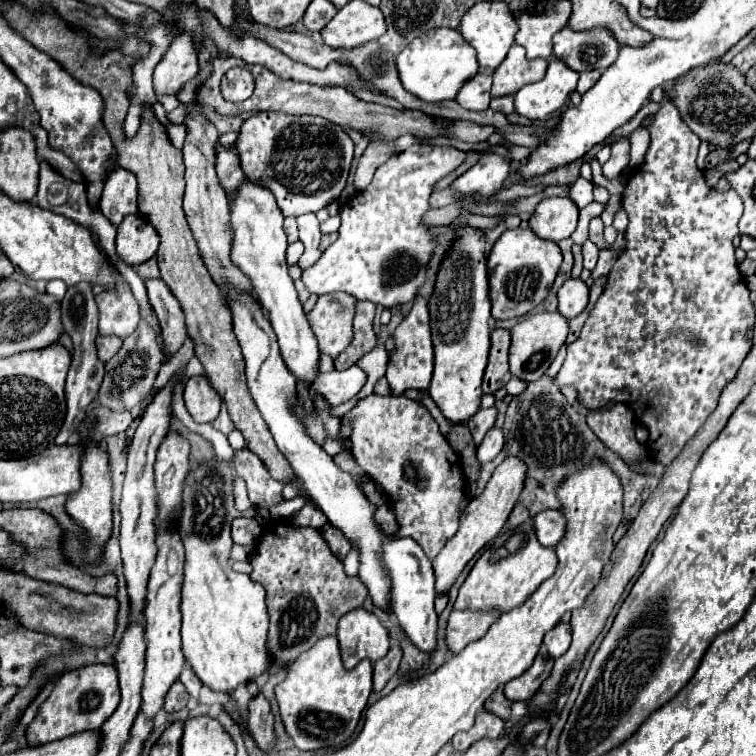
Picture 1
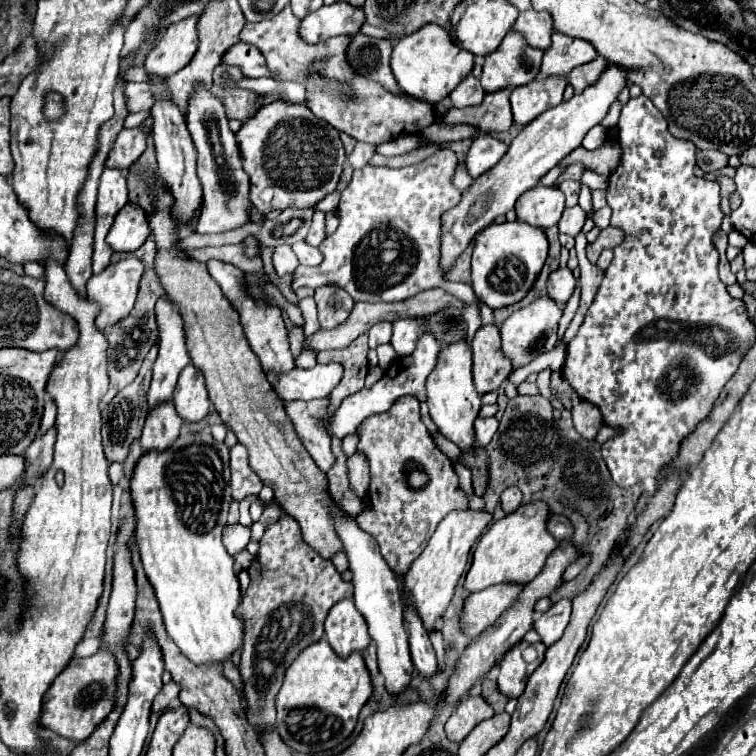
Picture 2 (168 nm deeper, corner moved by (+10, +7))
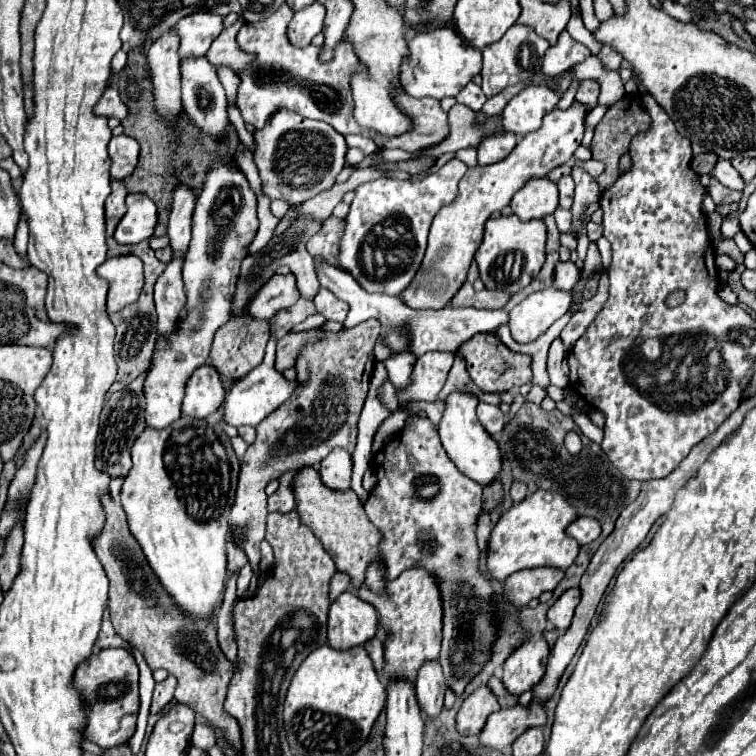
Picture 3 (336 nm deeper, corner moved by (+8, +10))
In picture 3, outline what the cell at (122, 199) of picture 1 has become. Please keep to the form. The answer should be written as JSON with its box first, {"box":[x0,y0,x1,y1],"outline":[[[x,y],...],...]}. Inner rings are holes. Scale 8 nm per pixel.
{"box":[105,179,127,237],"outline":[[[115,179],[111,181],[113,191],[105,201],[105,219],[107,219],[107,237],[113,237],[113,231],[117,227],[117,223],[121,221],[123,213],[125,213],[125,197],[127,197],[127,187],[123,179]]]}

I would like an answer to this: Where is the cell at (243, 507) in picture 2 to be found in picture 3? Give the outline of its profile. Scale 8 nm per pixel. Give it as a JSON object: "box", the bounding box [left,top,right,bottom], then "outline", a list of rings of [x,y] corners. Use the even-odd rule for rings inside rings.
{"box":[236,562,253,599],"outline":[[[247,562],[246,565],[240,570],[240,573],[237,579],[236,593],[239,599],[241,599],[243,593],[245,592],[245,589],[248,588],[252,576],[253,576],[252,568],[250,566],[250,563]]]}

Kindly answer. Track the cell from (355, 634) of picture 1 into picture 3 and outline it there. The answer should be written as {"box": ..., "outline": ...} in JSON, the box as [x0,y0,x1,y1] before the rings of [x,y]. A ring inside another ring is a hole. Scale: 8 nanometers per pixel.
{"box":[329,593,377,651],"outline":[[[341,593],[329,609],[329,645],[337,651],[347,651],[363,645],[377,631],[377,611],[371,603],[361,601],[355,593]]]}

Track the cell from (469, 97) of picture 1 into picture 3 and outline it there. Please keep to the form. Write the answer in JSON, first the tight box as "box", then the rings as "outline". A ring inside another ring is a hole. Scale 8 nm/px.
{"box":[455,83,487,111],"outline":[[[475,83],[465,85],[465,89],[463,89],[455,99],[457,99],[457,103],[471,107],[473,111],[479,111],[479,109],[485,105],[485,101],[487,101],[487,97],[483,95],[481,87],[475,85]]]}

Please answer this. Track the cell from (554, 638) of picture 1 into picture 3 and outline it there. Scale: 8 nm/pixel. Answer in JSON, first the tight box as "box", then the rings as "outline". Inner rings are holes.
{"box":[547,589,579,631],"outline":[[[567,589],[553,605],[551,609],[547,611],[547,619],[551,623],[553,629],[557,631],[565,631],[569,625],[571,625],[571,617],[573,617],[573,611],[579,603],[579,589]]]}

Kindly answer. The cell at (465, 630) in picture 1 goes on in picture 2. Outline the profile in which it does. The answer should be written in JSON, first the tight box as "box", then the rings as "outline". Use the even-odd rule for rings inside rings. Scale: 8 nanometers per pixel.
{"box":[461,584,523,638],"outline":[[[497,584],[489,586],[481,592],[473,592],[463,608],[461,614],[461,624],[463,630],[471,636],[477,638],[483,630],[495,624],[495,620],[501,616],[501,612],[509,610],[515,600],[519,598],[523,590],[523,584]]]}

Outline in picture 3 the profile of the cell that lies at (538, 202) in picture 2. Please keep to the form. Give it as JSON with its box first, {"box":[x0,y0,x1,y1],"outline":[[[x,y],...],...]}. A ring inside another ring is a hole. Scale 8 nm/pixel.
{"box":[511,177,559,221],"outline":[[[547,177],[531,179],[529,185],[515,193],[515,197],[511,199],[511,209],[521,221],[543,219],[559,207],[557,199],[557,185],[553,181],[549,181]]]}

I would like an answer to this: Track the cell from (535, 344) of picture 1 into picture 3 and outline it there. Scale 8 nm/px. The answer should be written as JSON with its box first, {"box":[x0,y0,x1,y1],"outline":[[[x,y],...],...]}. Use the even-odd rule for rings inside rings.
{"box":[509,287,571,343],"outline":[[[555,287],[531,293],[509,311],[511,337],[517,343],[539,339],[571,305],[571,293]]]}

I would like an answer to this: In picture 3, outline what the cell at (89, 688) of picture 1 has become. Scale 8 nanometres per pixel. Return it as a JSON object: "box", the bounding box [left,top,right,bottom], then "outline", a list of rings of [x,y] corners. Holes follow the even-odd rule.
{"box":[73,649,139,749],"outline":[[[103,649],[79,663],[73,675],[73,685],[79,691],[87,713],[83,741],[93,741],[101,749],[107,749],[123,745],[133,737],[139,713],[139,669],[135,657],[127,649]]]}

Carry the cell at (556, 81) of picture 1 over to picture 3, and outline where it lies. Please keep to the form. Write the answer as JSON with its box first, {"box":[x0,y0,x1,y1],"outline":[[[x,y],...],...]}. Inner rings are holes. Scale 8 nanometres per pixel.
{"box":[503,87,559,137],"outline":[[[527,87],[503,109],[503,127],[517,137],[541,127],[543,115],[555,109],[559,95],[547,87]]]}

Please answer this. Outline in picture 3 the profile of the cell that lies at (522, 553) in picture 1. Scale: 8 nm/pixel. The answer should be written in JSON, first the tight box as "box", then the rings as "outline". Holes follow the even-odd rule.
{"box":[485,491,579,581],"outline":[[[535,491],[521,503],[515,503],[499,517],[489,537],[485,565],[491,579],[505,581],[515,571],[535,567],[553,567],[565,571],[579,553],[579,543],[565,533],[565,527],[575,517],[575,509],[567,503],[567,499],[563,499],[563,495],[555,491]]]}

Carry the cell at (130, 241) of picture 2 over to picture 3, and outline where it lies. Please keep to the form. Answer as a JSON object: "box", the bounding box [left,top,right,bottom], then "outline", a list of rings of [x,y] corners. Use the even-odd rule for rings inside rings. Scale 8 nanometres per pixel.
{"box":[113,193,157,245],"outline":[[[133,193],[127,197],[127,213],[119,221],[113,237],[121,245],[135,245],[153,235],[155,223],[157,223],[155,203],[143,193]]]}

